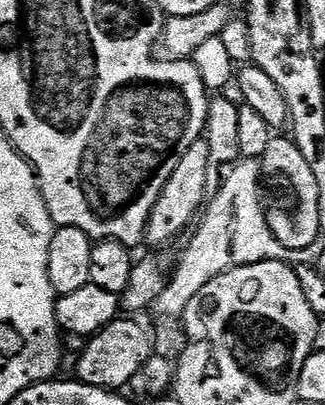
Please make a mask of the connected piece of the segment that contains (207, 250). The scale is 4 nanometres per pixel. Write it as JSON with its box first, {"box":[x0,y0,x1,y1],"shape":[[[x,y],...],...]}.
{"box":[154,159,284,320],"shape":[[[243,159],[228,170],[221,189],[210,196],[198,223],[194,228],[195,236],[188,241],[175,271],[173,267],[170,272],[167,288],[155,303],[154,310],[160,311],[164,320],[182,317],[189,301],[193,301],[193,297],[197,297],[197,293],[201,293],[201,289],[205,289],[205,285],[218,275],[235,267],[261,263],[264,259],[284,258],[281,241],[273,237],[267,224],[265,207],[261,202],[261,167],[254,159]]]}

